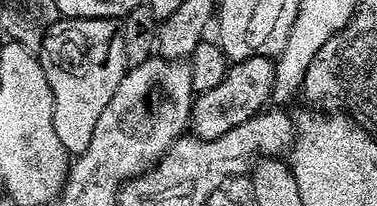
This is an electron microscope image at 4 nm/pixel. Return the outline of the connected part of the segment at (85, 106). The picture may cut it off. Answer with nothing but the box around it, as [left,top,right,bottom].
[39,18,127,155]

